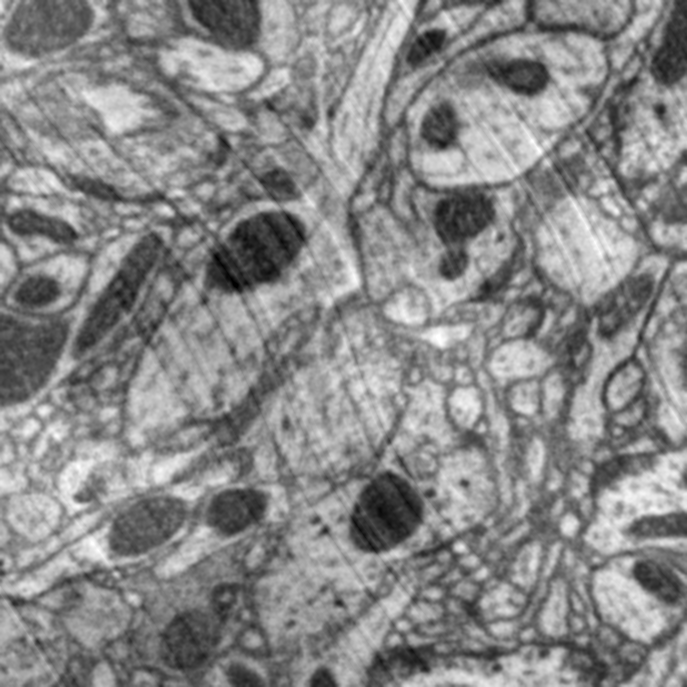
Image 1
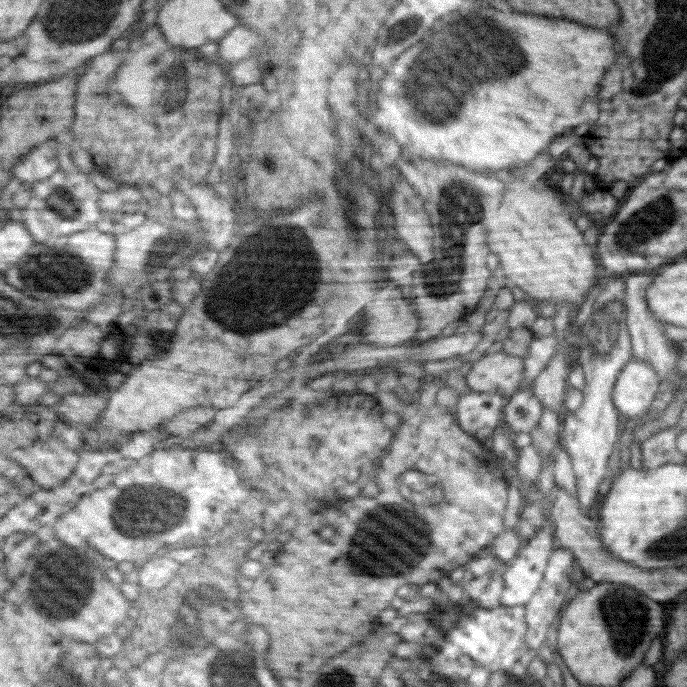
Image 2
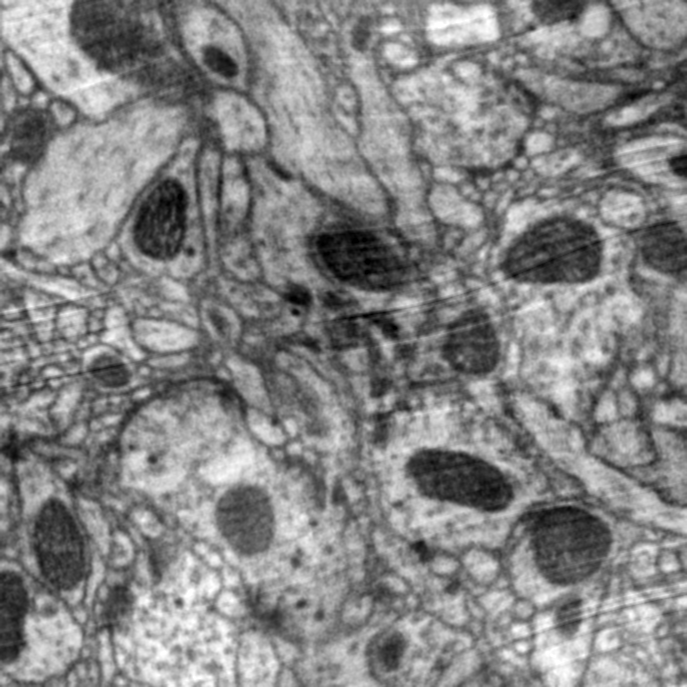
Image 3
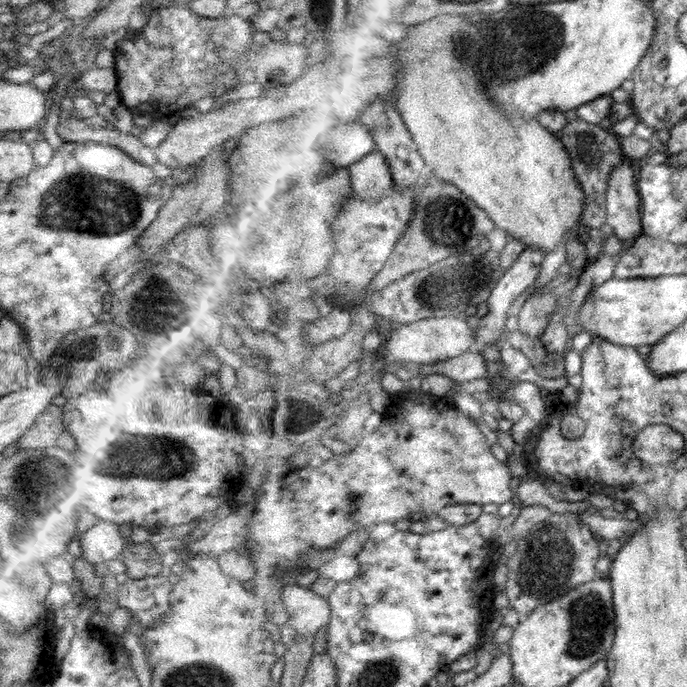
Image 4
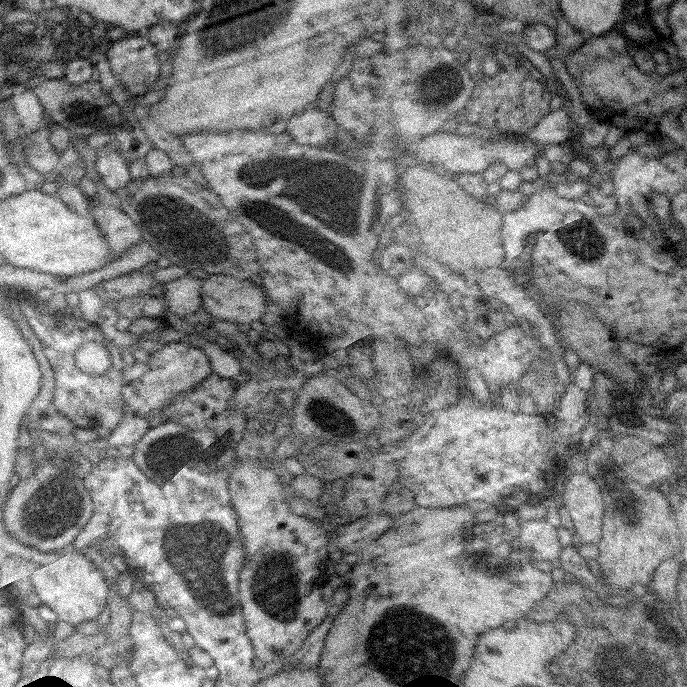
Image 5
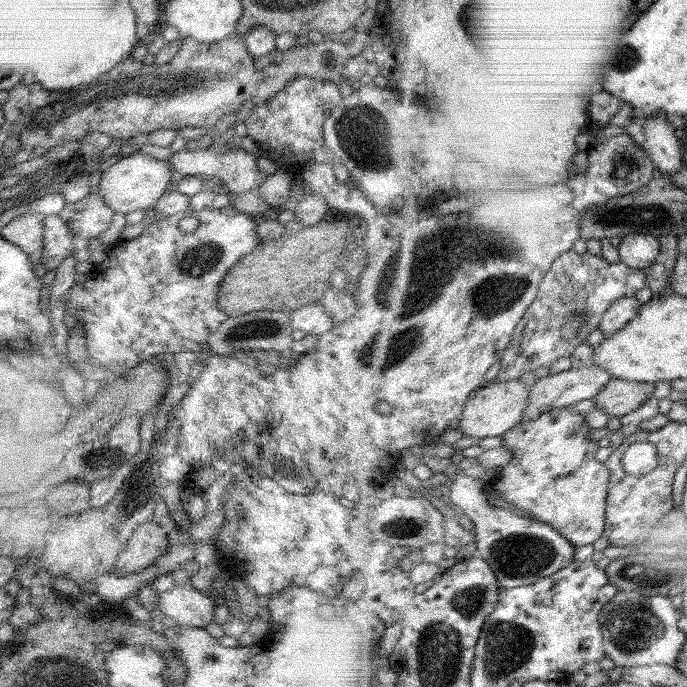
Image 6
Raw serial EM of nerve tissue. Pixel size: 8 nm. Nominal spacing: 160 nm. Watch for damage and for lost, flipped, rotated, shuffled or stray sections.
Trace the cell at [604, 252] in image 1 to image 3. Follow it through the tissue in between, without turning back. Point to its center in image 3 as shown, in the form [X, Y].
[82, 190]

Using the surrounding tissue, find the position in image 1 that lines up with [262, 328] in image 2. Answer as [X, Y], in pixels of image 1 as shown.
[258, 294]

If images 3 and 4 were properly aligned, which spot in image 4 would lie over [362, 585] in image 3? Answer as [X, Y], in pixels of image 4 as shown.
[221, 549]

